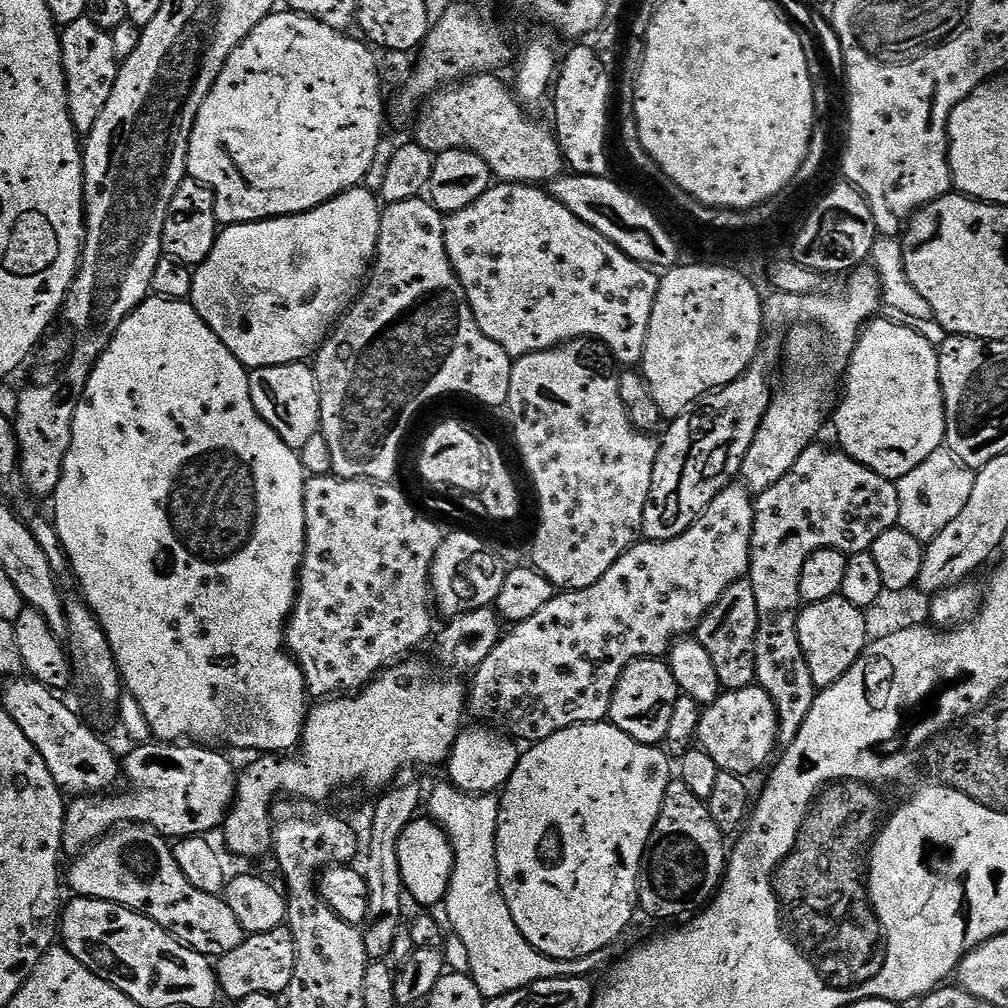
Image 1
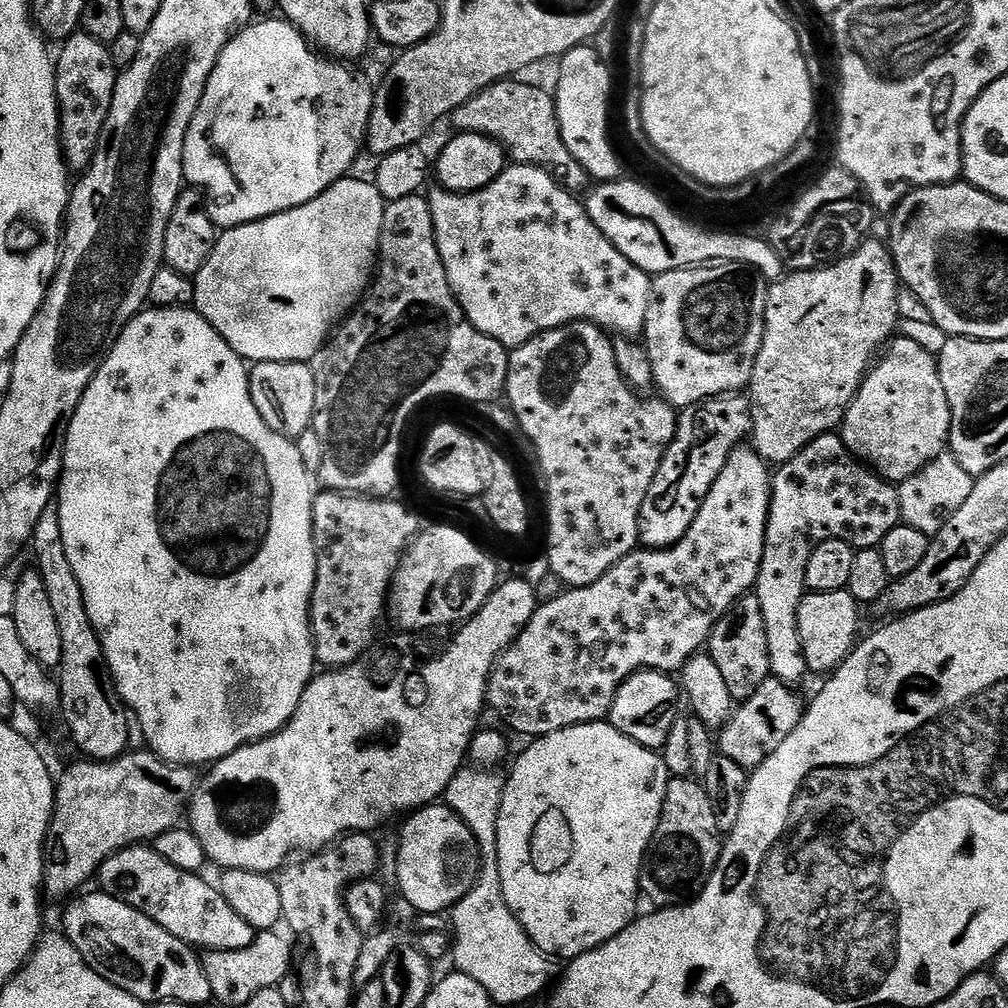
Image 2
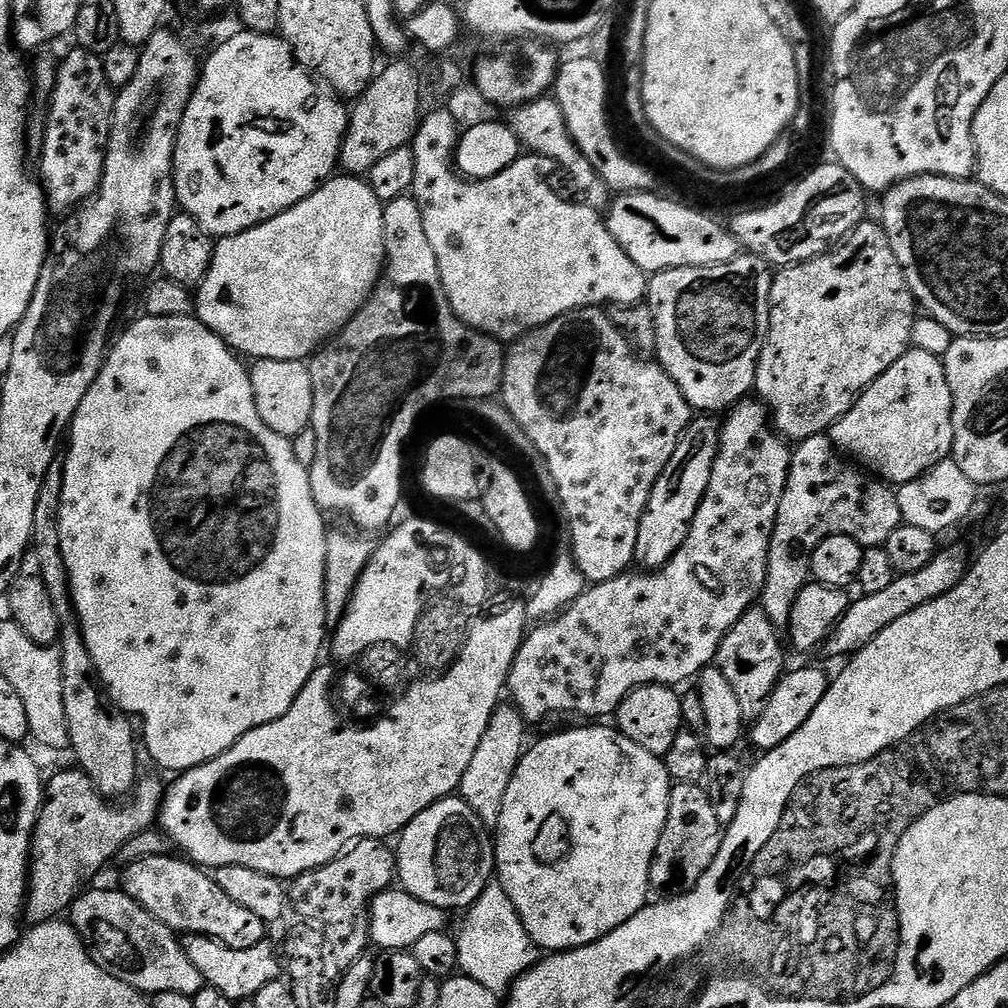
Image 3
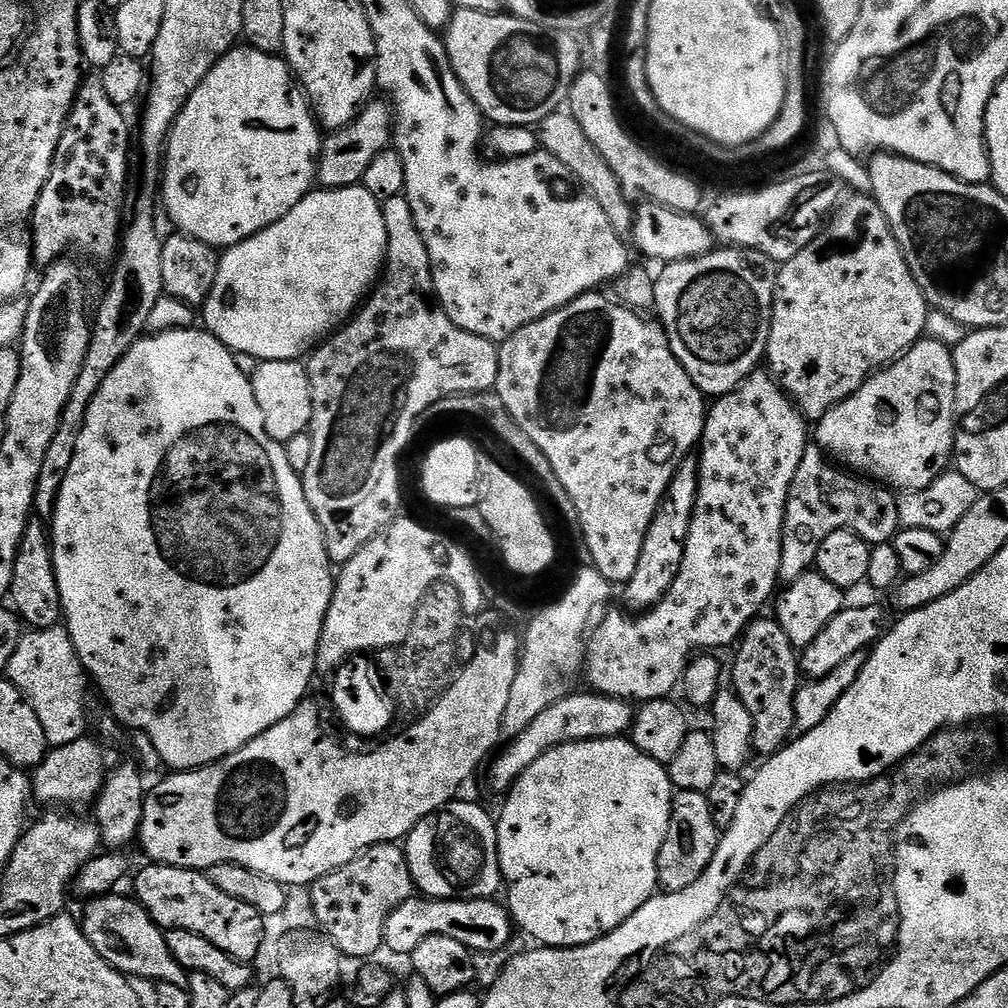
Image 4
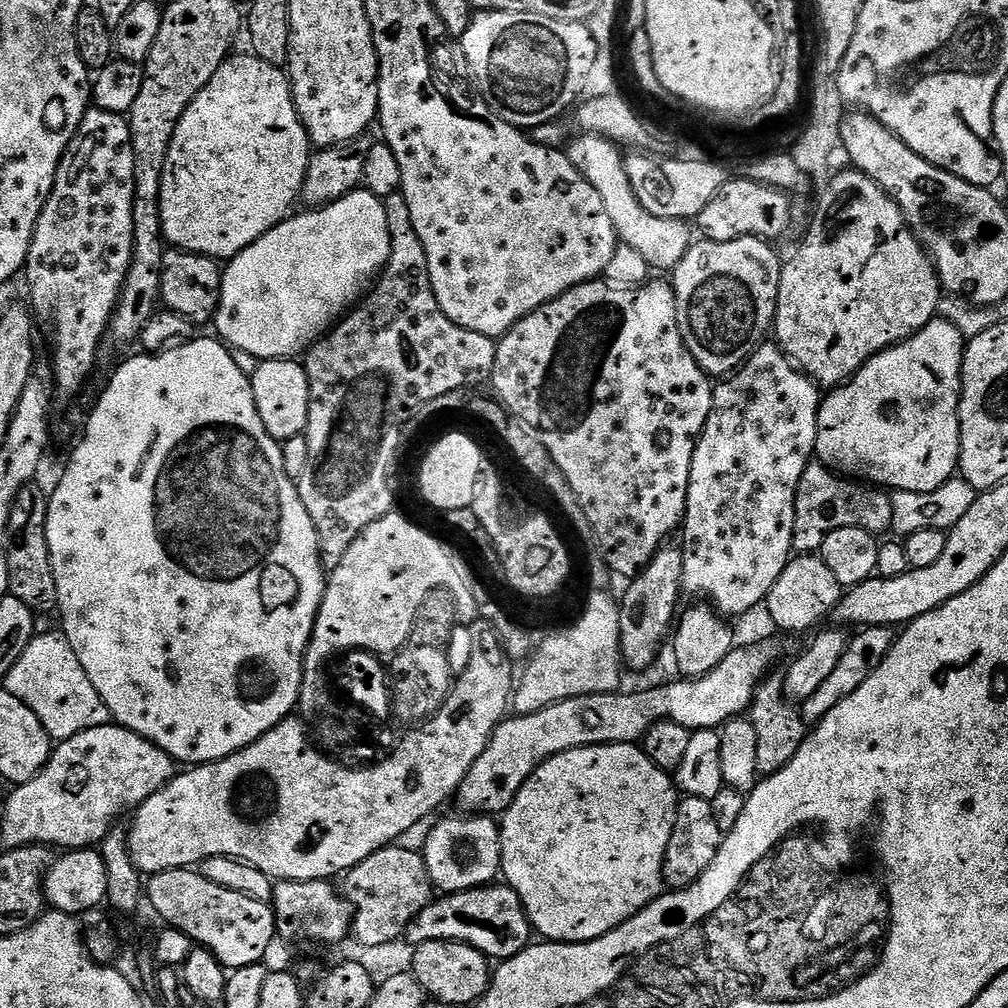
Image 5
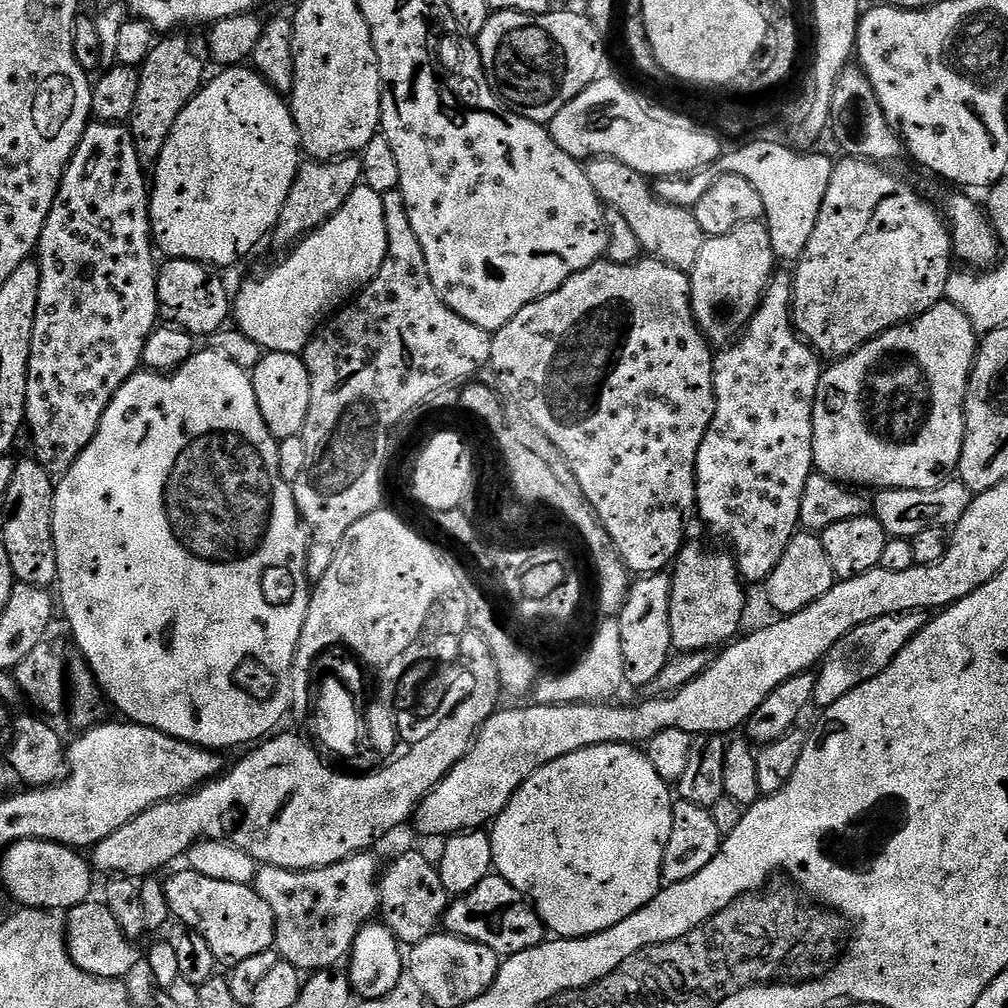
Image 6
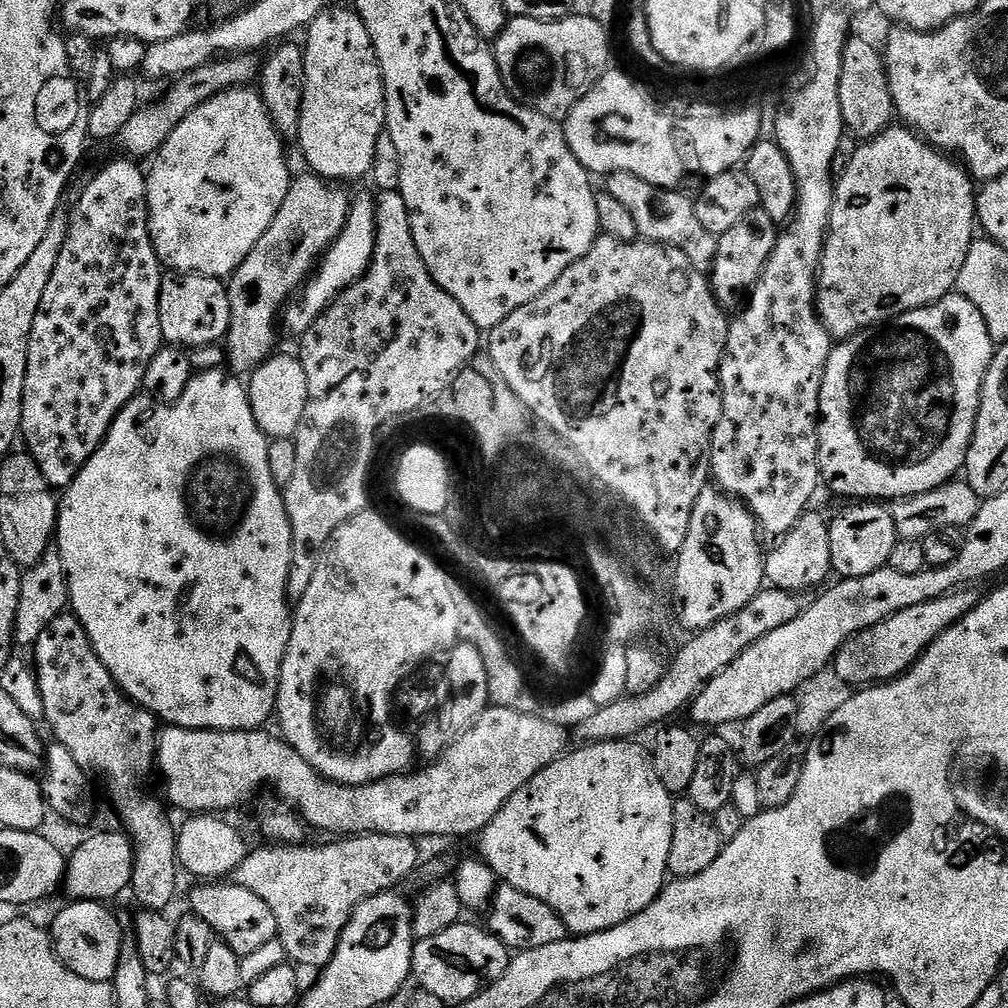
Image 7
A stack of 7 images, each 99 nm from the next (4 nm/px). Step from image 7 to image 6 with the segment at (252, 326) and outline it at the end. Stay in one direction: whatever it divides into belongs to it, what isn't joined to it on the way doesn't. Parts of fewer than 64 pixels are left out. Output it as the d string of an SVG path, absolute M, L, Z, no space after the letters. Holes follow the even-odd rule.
M359 155L343 157L327 162L301 163L298 174L294 178L294 186L290 186L290 195L286 198L286 206L282 206L282 214L274 229L274 237L280 244L292 246L301 238L309 236L315 228L320 228L350 198L355 188L362 184L362 166Z

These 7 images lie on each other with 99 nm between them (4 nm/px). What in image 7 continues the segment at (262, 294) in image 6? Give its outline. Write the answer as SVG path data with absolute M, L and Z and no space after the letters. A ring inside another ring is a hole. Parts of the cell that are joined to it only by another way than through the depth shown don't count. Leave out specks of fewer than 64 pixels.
M371 195L360 196L351 201L348 221L342 234L324 254L315 272L308 277L300 301L289 303L282 313L282 324L295 334L302 334L317 318L329 308L340 293L350 287L355 280L364 276L364 271L372 264L376 249L376 201Z

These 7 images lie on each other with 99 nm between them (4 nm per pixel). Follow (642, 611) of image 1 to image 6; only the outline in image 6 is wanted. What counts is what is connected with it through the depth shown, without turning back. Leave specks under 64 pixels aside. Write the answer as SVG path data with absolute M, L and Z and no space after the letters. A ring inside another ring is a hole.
M783 270L773 275L772 282L764 291L762 302L754 314L754 318L744 327L738 339L731 346L715 353L712 361L712 385L716 395L716 409L714 418L708 427L706 438L702 438L702 446L698 446L698 458L696 459L696 506L695 511L700 512L700 520L720 540L729 540L731 551L736 558L736 566L740 569L740 575L745 581L757 580L763 582L782 562L782 554L786 546L795 538L800 528L800 511L802 510L802 494L806 490L806 482L814 474L812 463L812 443L814 442L814 402L816 391L822 371L822 360L815 348L804 339L792 323L792 281Z

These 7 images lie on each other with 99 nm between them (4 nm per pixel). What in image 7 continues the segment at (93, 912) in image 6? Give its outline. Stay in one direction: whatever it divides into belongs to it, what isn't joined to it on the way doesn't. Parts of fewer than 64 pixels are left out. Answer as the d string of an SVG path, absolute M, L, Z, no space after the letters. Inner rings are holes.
M72 900L52 920L50 935L52 949L64 965L78 978L106 984L118 970L118 954L122 954L124 929L120 927L120 916L112 913L107 903L99 900Z

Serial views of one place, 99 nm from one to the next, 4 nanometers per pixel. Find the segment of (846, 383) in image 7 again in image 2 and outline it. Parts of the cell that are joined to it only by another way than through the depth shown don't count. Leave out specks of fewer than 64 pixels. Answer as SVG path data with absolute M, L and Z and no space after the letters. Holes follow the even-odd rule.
M903 338L893 339L883 356L865 376L852 405L845 412L842 435L849 452L857 460L871 465L877 476L883 476L889 482L903 482L918 474L945 451L952 425L952 408L948 405L946 390L942 390L937 357Z

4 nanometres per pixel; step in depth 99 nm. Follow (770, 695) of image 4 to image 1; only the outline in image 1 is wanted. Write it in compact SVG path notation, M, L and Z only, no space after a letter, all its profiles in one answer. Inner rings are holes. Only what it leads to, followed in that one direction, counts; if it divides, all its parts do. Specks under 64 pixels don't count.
M747 578L734 582L696 627L694 638L706 646L710 662L718 674L721 689L733 692L751 688L756 684L756 655L754 646L758 638L758 602L754 599L754 586Z

